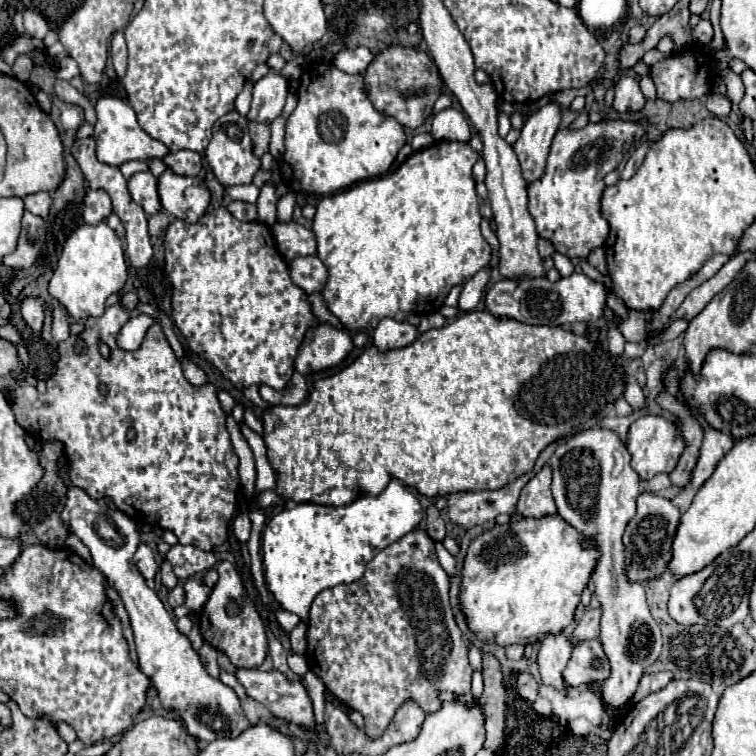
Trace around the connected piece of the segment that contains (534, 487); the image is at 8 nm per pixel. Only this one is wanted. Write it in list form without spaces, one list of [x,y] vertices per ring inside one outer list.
[[[544,464],[544,468],[522,488],[516,510],[522,516],[534,516],[534,518],[556,514],[554,498],[550,494],[550,482],[552,482],[550,466]]]

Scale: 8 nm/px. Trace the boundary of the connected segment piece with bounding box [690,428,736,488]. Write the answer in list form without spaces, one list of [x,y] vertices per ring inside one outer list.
[[[706,428],[702,448],[700,448],[700,458],[698,458],[698,464],[692,472],[690,486],[700,488],[704,484],[704,480],[708,480],[712,476],[718,462],[730,452],[730,448],[734,444],[736,444],[736,440],[732,436],[722,434],[720,430],[714,430],[714,428]]]

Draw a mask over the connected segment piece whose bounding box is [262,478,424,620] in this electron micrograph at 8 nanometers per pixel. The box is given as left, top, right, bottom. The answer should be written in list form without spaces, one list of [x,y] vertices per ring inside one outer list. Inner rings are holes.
[[[396,478],[378,494],[360,494],[346,506],[313,506],[294,504],[274,514],[262,532],[262,562],[268,590],[284,610],[308,618],[316,594],[344,582],[356,582],[364,566],[386,546],[414,530],[422,520],[418,498]]]

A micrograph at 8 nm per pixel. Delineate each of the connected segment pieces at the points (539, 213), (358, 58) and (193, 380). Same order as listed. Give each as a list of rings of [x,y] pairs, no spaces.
[[[600,122],[582,130],[562,128],[556,132],[546,164],[546,174],[528,186],[528,212],[536,222],[540,238],[554,244],[556,252],[568,258],[588,258],[590,250],[604,244],[608,222],[600,216],[600,194],[604,176],[618,168],[628,136],[644,132],[640,122]]]
[[[358,46],[358,48],[346,48],[346,50],[340,50],[336,56],[334,56],[334,66],[338,66],[338,70],[346,72],[346,74],[360,74],[366,70],[366,66],[372,62],[374,54],[364,48],[364,46]]]
[[[184,358],[184,362],[182,362],[182,370],[184,370],[186,380],[188,380],[192,386],[206,386],[206,384],[208,384],[206,374],[204,374],[194,362],[190,362],[188,358]]]

